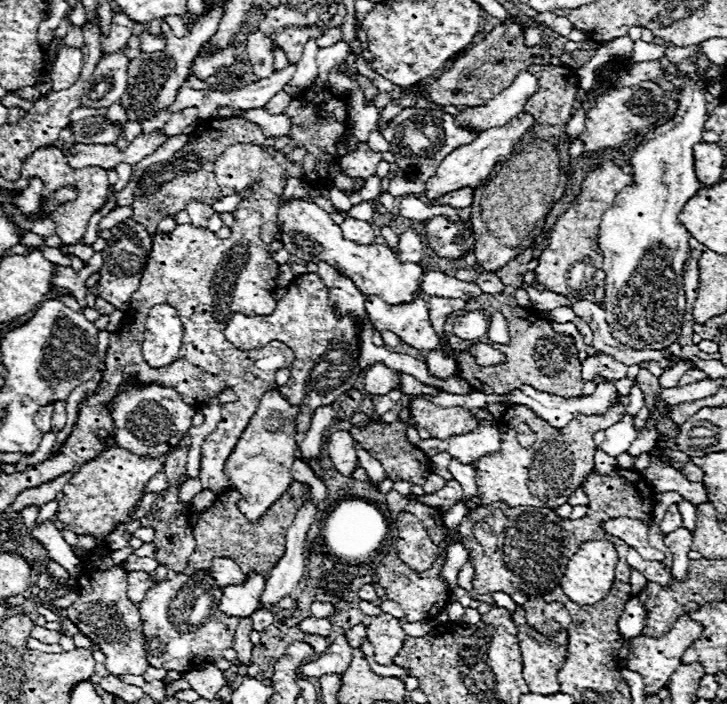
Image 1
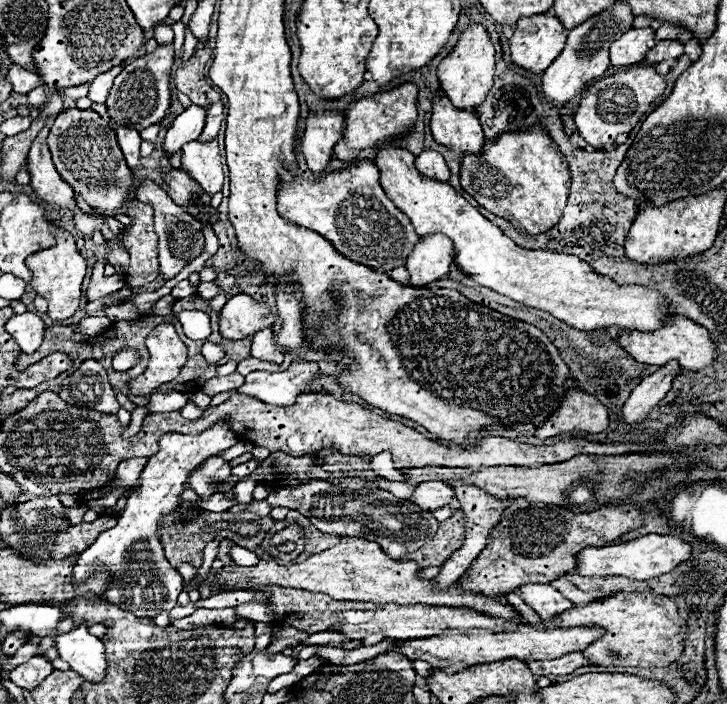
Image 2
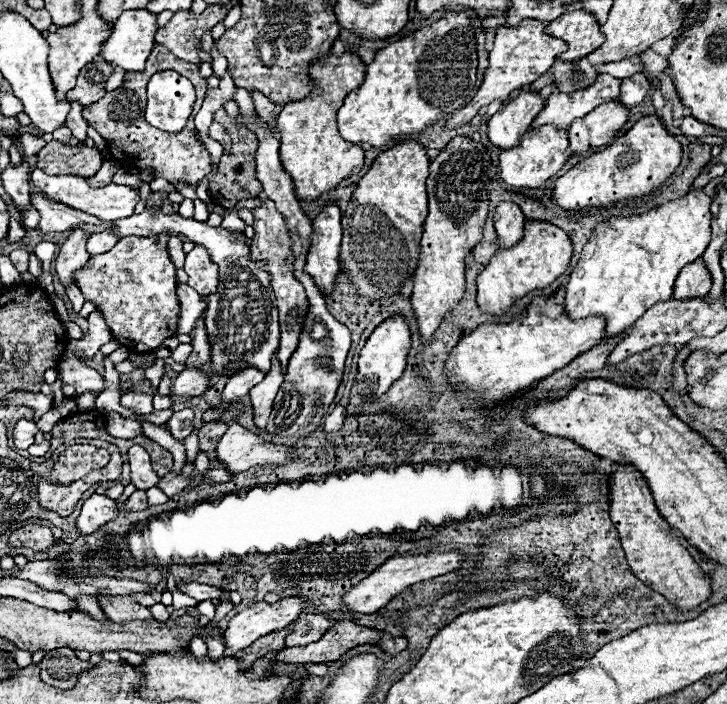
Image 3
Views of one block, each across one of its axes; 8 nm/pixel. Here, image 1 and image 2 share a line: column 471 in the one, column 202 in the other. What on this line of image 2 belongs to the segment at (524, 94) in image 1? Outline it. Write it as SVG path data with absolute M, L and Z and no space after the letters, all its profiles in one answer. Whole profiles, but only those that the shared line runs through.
M194 104L186 108L180 116L174 118L172 126L168 128L162 142L162 152L168 156L176 154L184 144L196 140L196 136L200 136L204 128L204 120L206 120L206 108Z

